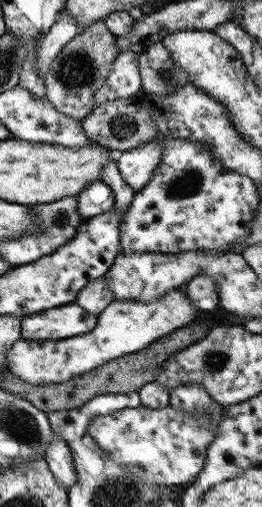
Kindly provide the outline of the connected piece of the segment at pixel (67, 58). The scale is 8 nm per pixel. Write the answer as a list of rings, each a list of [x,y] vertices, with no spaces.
[[[104,20],[80,29],[51,61],[49,72],[44,77],[48,101],[60,113],[82,121],[96,107],[93,95],[105,84],[119,52],[117,36],[110,33]]]

